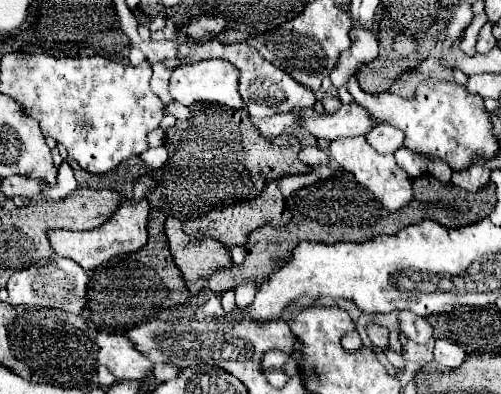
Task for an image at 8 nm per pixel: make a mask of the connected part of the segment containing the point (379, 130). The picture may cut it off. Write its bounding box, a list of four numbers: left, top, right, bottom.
[365,124,403,154]

